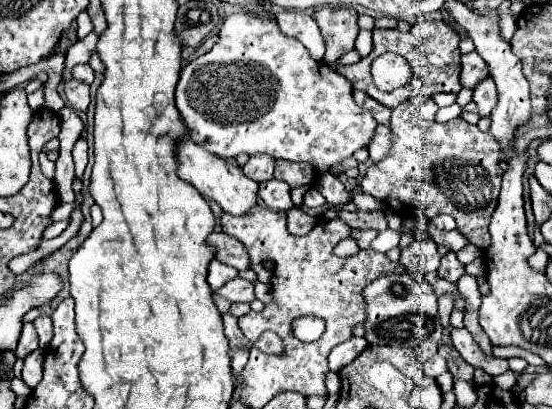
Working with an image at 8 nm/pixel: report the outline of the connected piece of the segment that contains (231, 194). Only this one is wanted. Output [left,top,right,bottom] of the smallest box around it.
[177,136,259,216]

